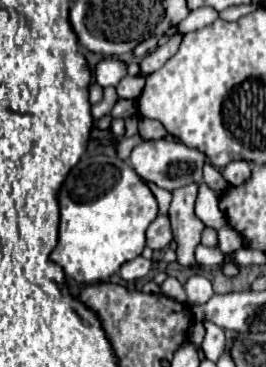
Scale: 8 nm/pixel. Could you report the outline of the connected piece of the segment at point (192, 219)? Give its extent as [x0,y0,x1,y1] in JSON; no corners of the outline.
[168,185,204,267]

